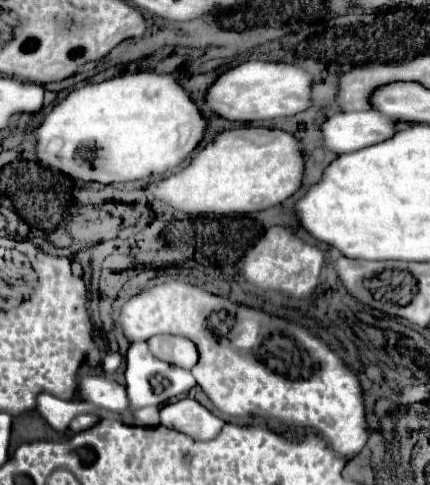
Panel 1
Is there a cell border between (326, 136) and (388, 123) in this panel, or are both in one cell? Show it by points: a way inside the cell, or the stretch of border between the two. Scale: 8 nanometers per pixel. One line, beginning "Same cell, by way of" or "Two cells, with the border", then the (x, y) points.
Same cell, by way of (360, 132)

